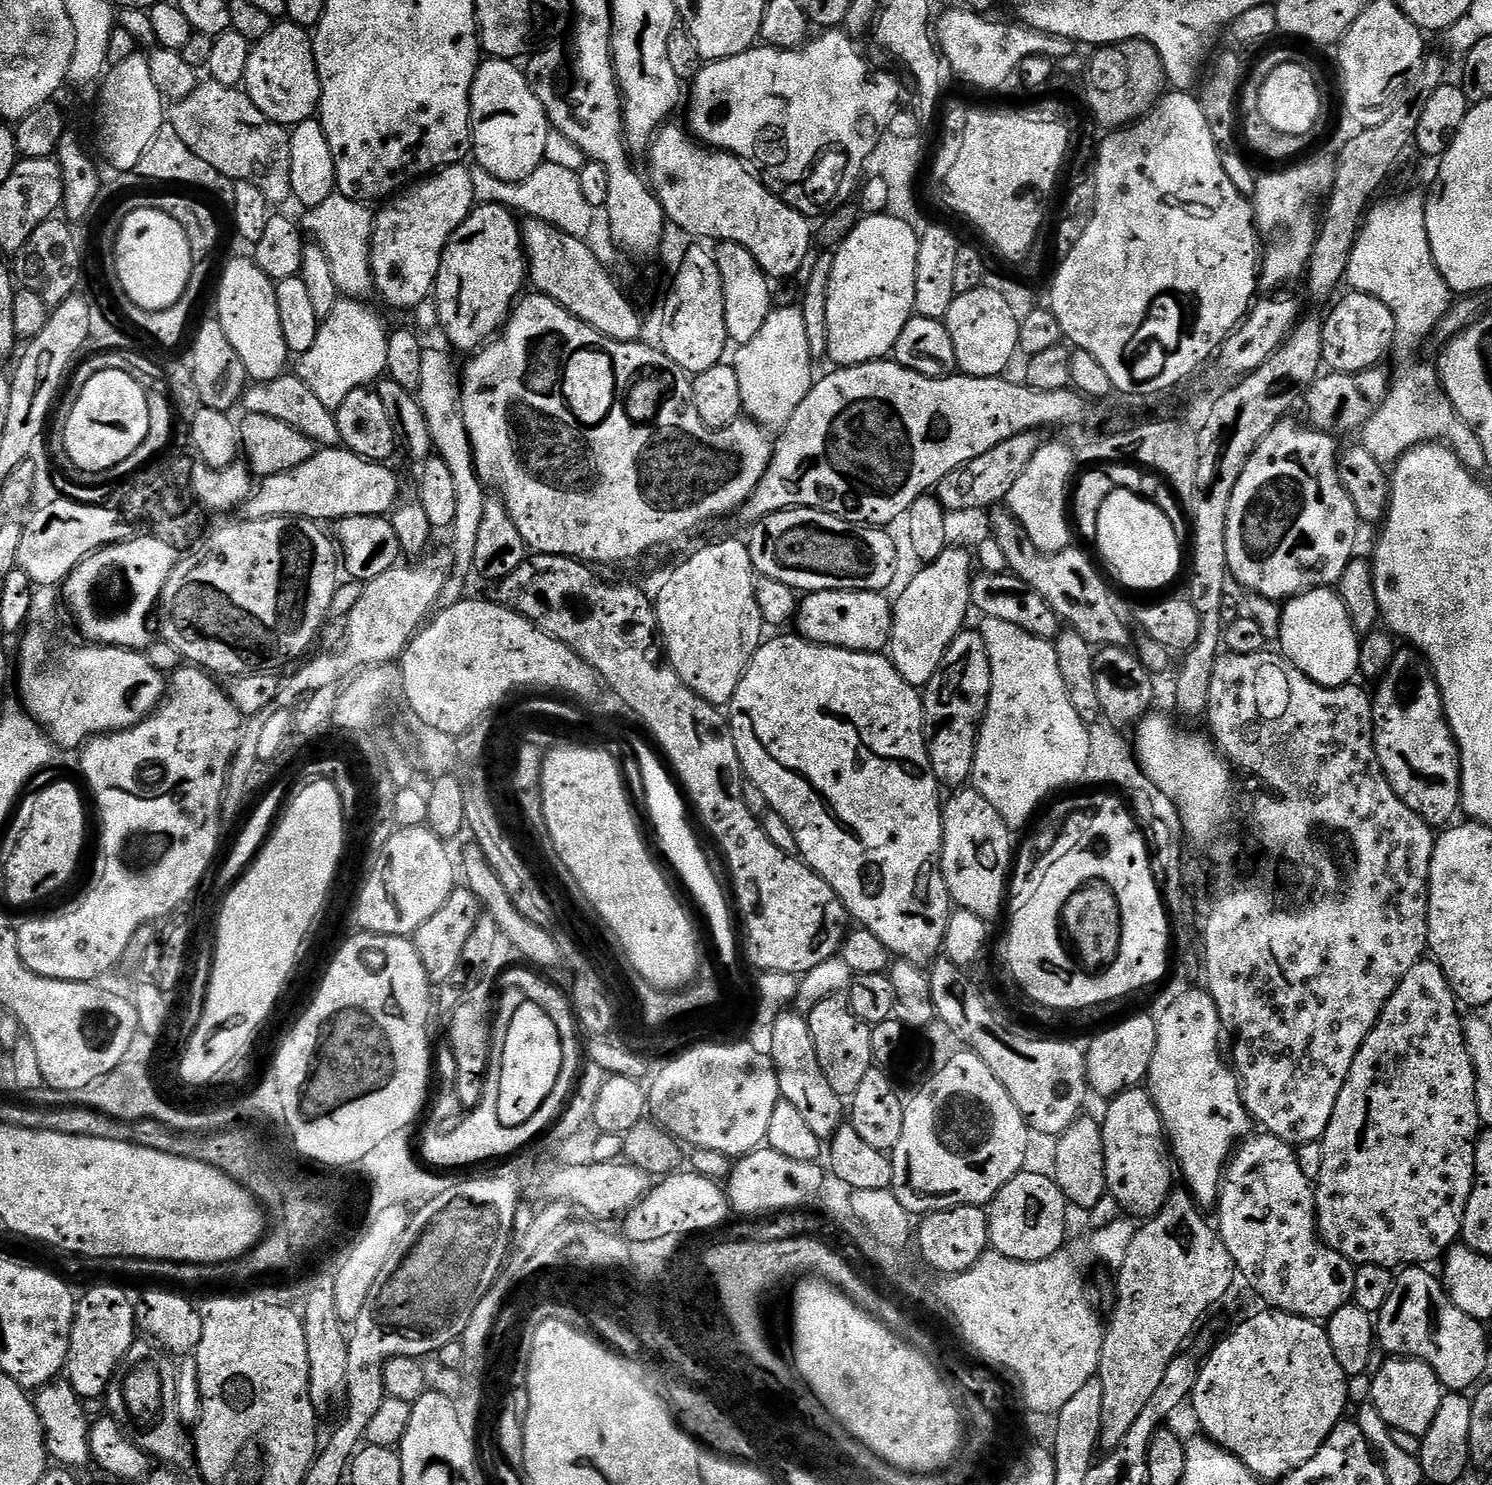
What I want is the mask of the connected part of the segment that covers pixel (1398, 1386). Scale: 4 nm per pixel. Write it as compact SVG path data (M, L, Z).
M1388 1358L1380 1368L1380 1373L1373 1375L1370 1401L1377 1408L1389 1427L1397 1432L1422 1438L1438 1418L1446 1389L1436 1371L1426 1362L1407 1358Z

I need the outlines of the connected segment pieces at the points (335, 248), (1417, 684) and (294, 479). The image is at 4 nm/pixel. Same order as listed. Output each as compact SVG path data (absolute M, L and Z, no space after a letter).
M339 192L304 215L303 227L312 230L317 245L325 252L331 266L335 286L346 298L358 300L364 298L373 289L371 239L375 226L375 215L365 203L350 199Z
M1427 667L1412 668L1404 676L1404 681L1399 684L1394 677L1385 675L1383 677L1384 685L1377 692L1374 692L1374 703L1372 706L1372 719L1374 721L1374 735L1376 737L1376 753L1380 759L1382 770L1387 774L1388 781L1392 783L1392 789L1398 794L1398 798L1402 798L1402 802L1406 802L1406 806L1410 806L1410 810L1417 812L1422 819L1433 826L1448 826L1453 823L1452 815L1462 808L1462 769L1460 767L1460 749L1456 746L1456 737L1452 734L1452 727L1448 724L1448 718L1444 714L1444 699L1440 696L1440 687L1436 684L1435 675Z
M343 446L321 447L293 472L263 479L259 491L246 504L247 517L263 520L268 516L298 516L317 522L335 522L351 516L391 513L398 504L396 495L400 484L388 467L387 463L367 460Z

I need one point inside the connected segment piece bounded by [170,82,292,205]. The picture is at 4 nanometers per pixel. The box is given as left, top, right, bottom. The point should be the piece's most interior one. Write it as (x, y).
(239, 143)

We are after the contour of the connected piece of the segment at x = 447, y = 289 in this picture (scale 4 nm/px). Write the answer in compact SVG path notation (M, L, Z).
M480 204L448 241L434 294L436 298L438 296L438 316L444 328L443 333L446 338L456 336L455 347L459 351L471 353L484 344L483 340L491 341L507 325L514 305L525 291L524 280L526 284L530 273L524 251L522 224L515 219L519 220L509 209L500 204Z

